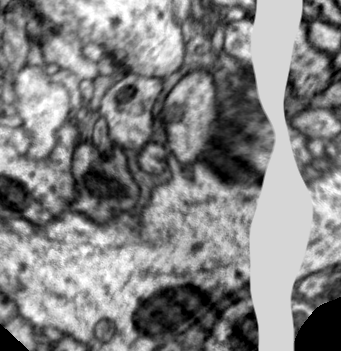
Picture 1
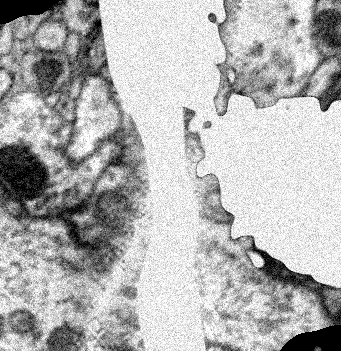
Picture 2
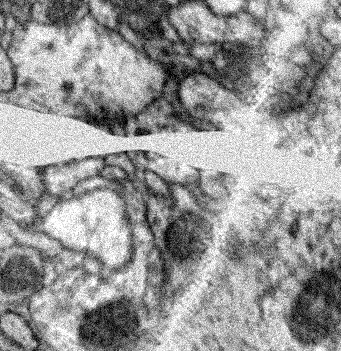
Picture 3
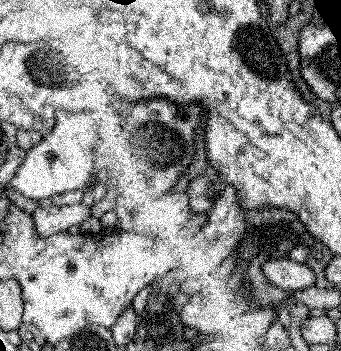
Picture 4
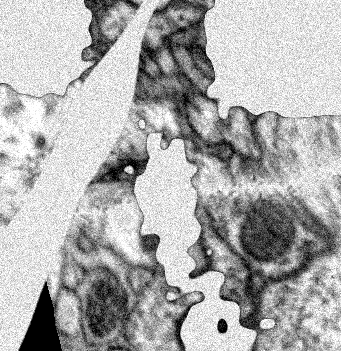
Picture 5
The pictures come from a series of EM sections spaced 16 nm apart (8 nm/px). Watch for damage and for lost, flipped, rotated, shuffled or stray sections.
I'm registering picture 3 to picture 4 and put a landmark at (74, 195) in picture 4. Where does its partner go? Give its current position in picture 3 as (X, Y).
(97, 183)

